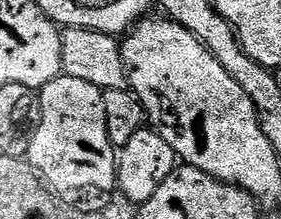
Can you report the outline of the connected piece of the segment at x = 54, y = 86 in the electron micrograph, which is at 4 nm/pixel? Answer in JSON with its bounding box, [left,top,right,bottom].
[26,74,117,190]

